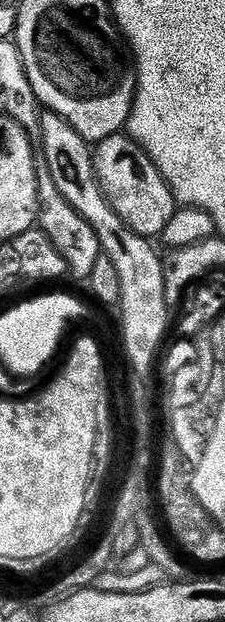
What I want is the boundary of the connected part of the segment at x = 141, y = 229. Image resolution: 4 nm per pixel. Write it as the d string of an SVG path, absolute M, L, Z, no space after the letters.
M126 133L114 134L98 143L93 154L93 165L103 195L119 213L121 220L125 220L133 232L148 240L154 239L154 234L155 237L162 235L165 224L169 224L175 214L177 203L171 194L171 187L143 147Z

